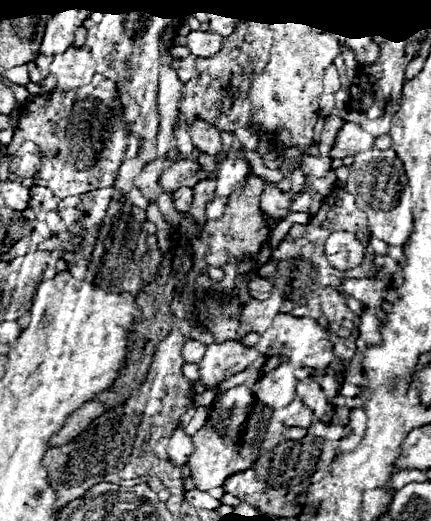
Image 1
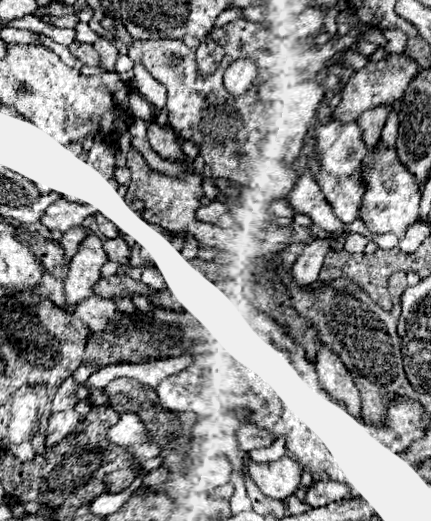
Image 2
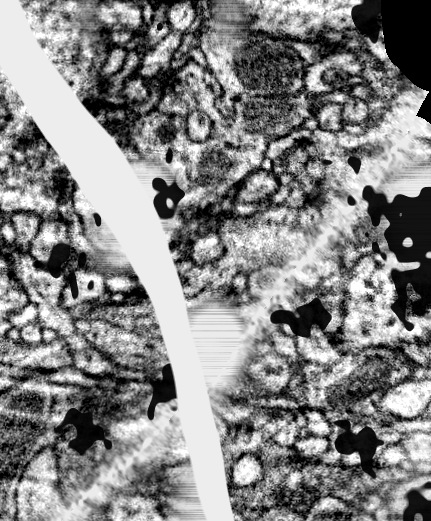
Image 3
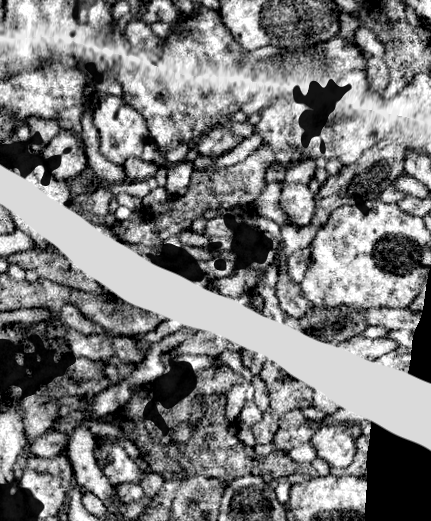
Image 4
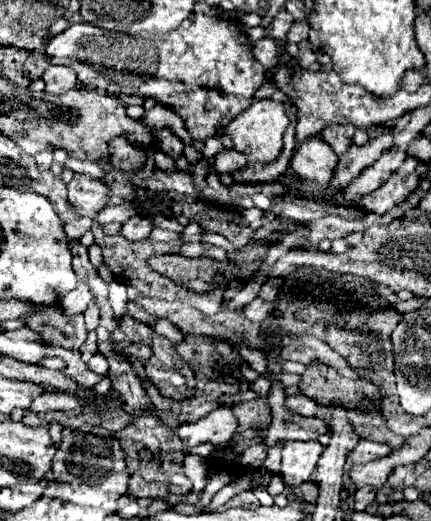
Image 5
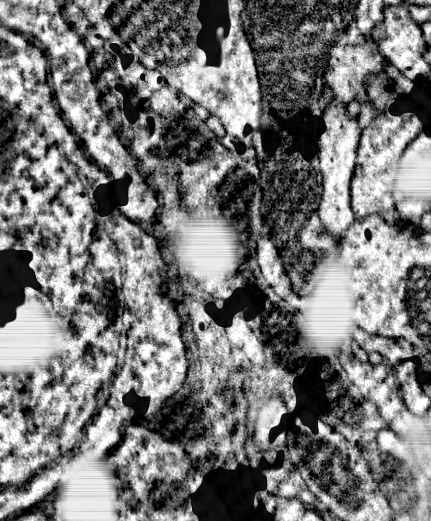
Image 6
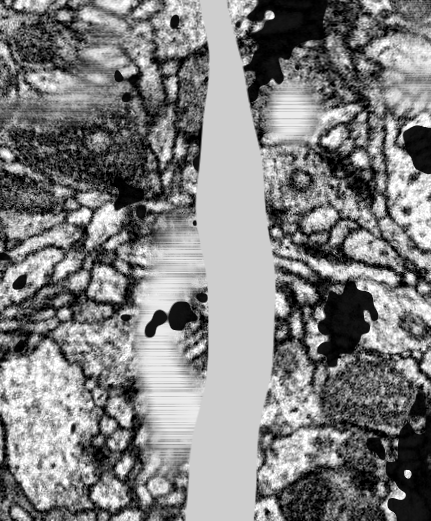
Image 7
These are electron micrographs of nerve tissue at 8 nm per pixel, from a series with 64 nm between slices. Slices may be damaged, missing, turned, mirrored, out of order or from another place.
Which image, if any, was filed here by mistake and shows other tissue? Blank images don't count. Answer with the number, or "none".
6

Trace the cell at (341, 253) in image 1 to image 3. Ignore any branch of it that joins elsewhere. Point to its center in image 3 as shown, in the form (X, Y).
(264, 66)

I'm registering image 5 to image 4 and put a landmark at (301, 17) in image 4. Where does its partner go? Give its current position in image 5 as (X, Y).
(111, 6)

